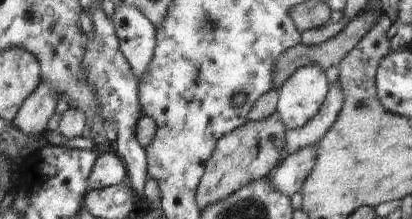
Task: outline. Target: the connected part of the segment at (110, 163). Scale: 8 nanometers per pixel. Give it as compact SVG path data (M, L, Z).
M104 152L95 160L88 176L88 188L104 188L127 180L124 161L114 152Z

